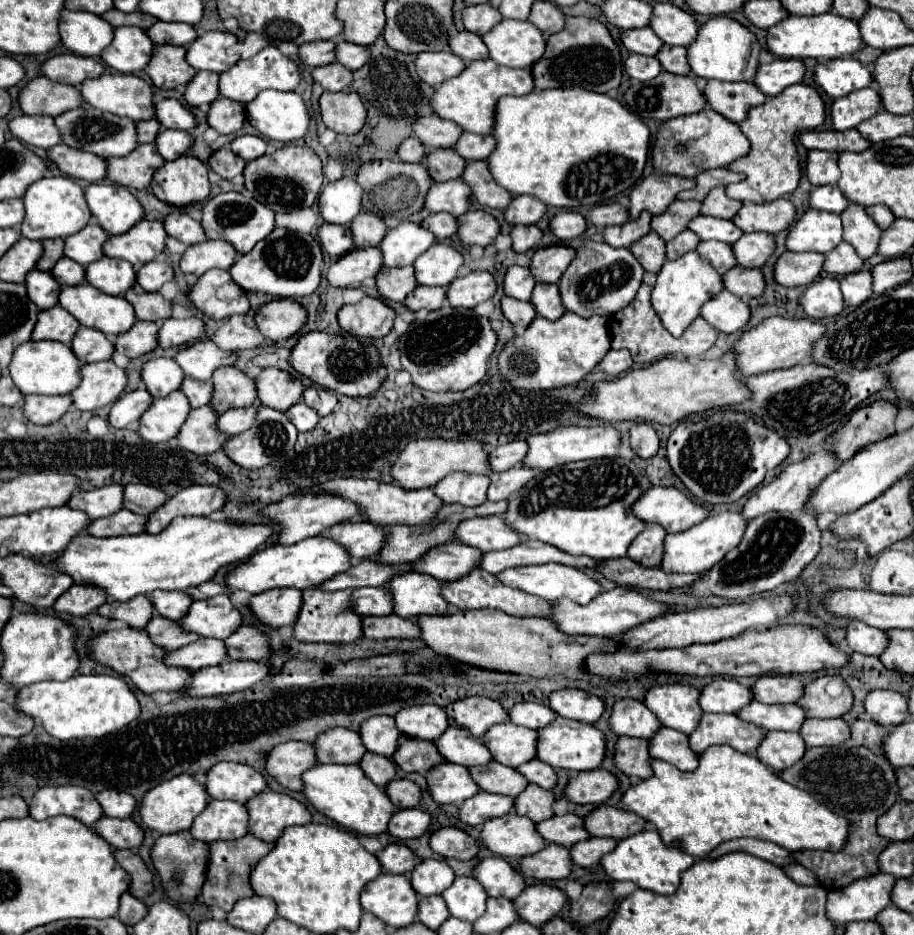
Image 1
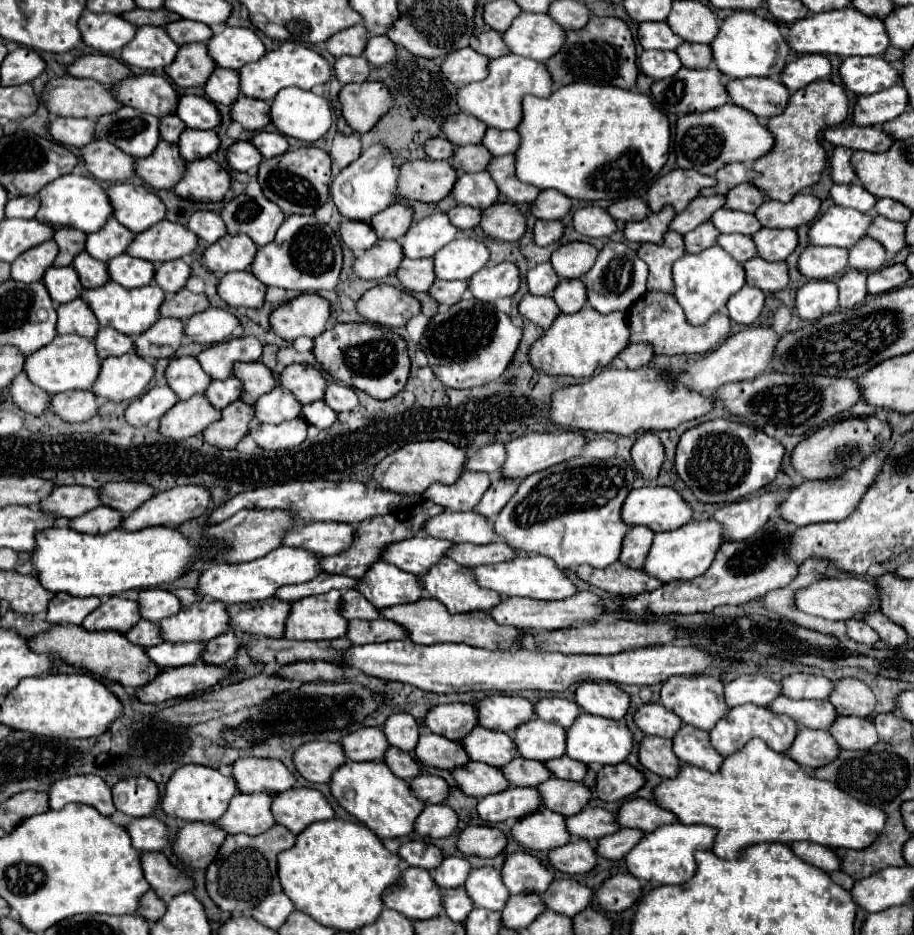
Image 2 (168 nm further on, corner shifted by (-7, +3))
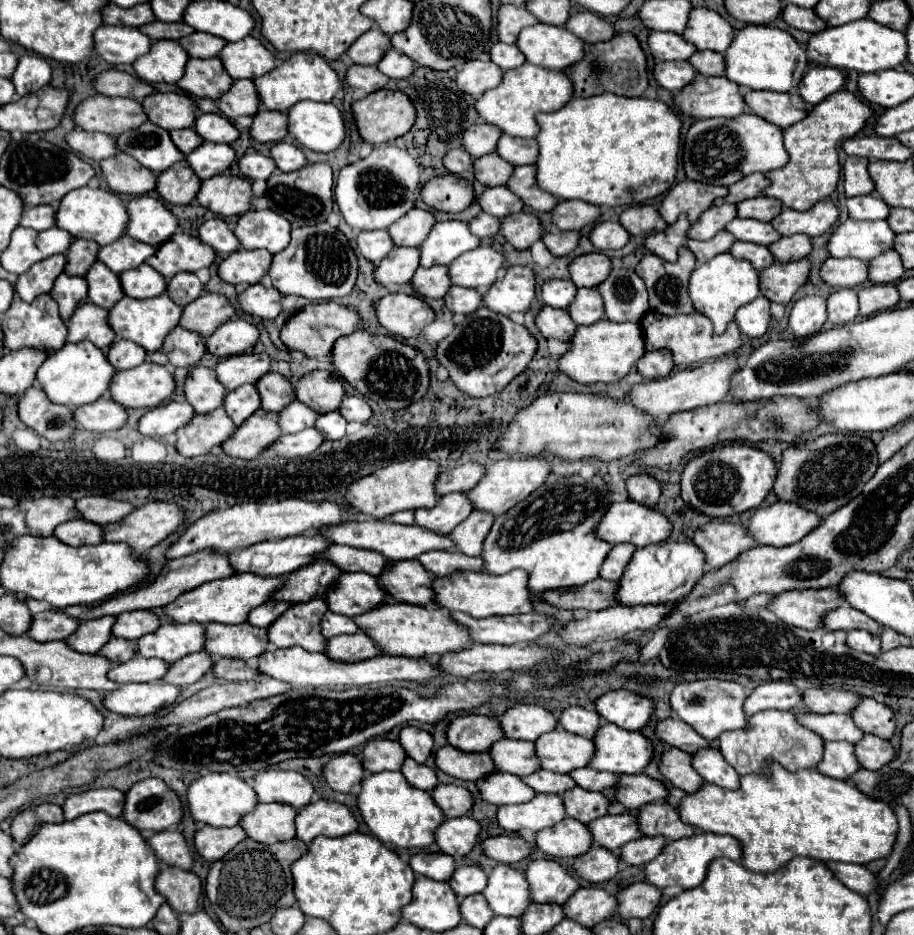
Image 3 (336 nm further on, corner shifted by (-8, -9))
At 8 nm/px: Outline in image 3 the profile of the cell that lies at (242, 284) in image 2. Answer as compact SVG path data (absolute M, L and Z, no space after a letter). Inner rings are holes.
M252 284L238 294L242 312L262 320L270 320L280 314L280 300L282 294L276 288L266 288L262 284Z

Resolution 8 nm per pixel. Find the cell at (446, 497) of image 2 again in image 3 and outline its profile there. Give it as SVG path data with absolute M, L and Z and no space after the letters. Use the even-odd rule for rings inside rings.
M452 492L442 496L434 508L416 510L416 524L438 534L450 534L470 514L472 504L468 504L468 496L464 492Z

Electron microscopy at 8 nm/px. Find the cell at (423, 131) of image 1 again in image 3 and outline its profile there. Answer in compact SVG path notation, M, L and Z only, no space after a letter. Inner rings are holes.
M474 124L472 128L468 128L468 132L464 132L462 144L473 159L479 158L496 150L500 134L502 132L492 124Z

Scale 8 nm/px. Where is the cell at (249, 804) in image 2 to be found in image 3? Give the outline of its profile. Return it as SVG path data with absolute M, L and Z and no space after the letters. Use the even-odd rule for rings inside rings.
M256 804L240 826L246 836L260 844L274 844L294 838L294 816L296 810L288 804Z

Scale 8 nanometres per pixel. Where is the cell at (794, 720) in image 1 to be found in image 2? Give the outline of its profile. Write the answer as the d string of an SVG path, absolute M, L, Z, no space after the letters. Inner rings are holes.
M787 696L775 698L769 708L775 714L787 714L805 728L827 730L837 720L837 710L829 700L791 700Z

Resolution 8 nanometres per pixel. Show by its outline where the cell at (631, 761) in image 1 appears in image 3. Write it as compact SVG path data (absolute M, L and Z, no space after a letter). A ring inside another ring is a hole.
M666 748L660 758L660 774L670 780L672 786L692 794L696 788L704 784L704 780L696 774L696 770L690 766L692 756L688 752L682 752L678 748Z

